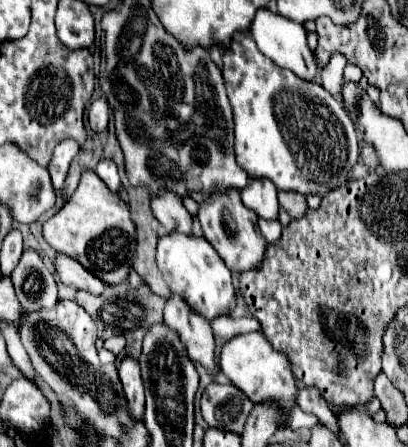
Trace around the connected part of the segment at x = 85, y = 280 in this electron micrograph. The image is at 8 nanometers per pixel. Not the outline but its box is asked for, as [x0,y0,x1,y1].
[55,255,109,295]

